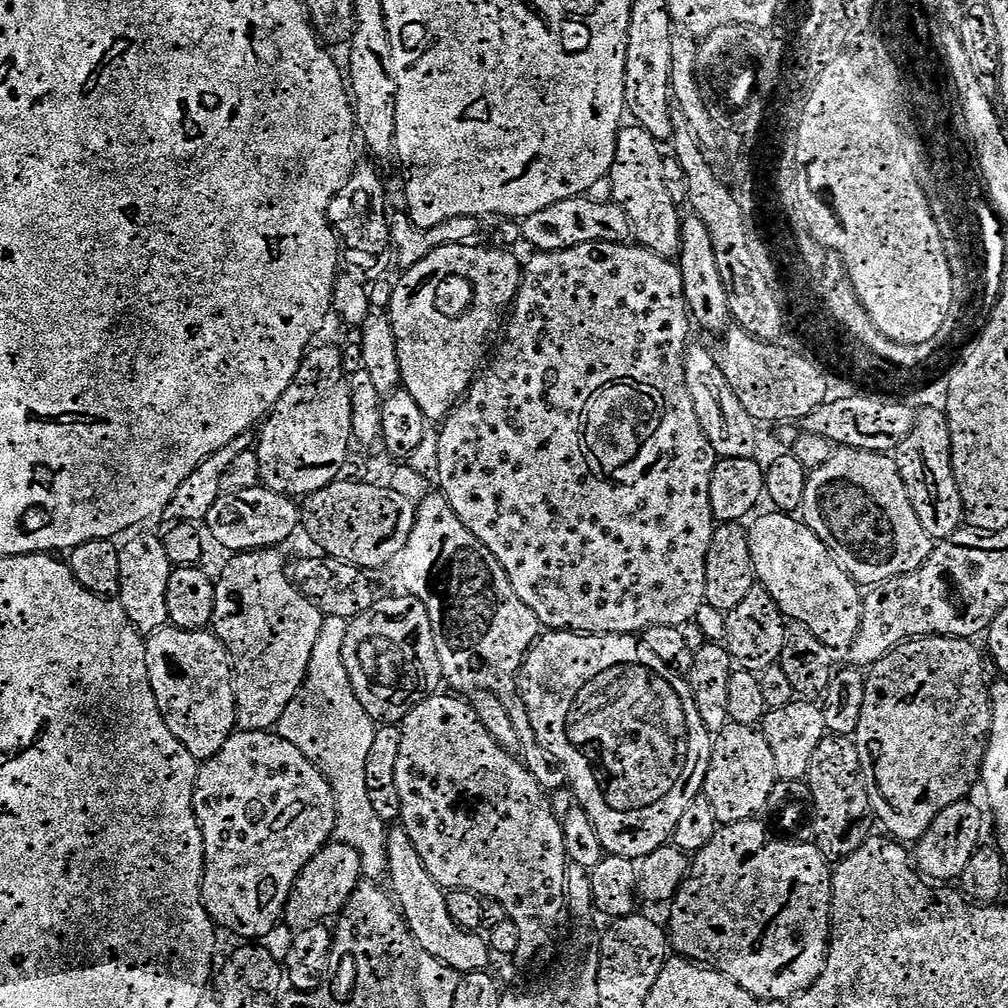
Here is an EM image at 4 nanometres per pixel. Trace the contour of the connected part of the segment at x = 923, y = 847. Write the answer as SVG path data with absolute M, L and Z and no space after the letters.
M965 798L946 806L938 818L934 818L930 830L922 837L914 848L914 863L921 877L932 879L936 882L952 882L967 873L972 867L972 860L976 856L980 844L980 831L984 828L984 816L980 813L980 808L976 804L971 804L971 799Z

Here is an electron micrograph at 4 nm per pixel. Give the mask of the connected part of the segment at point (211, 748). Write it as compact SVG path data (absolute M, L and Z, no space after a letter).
M165 626L146 640L146 666L154 698L170 734L190 750L197 762L209 760L238 728L234 668L228 650L215 634Z

